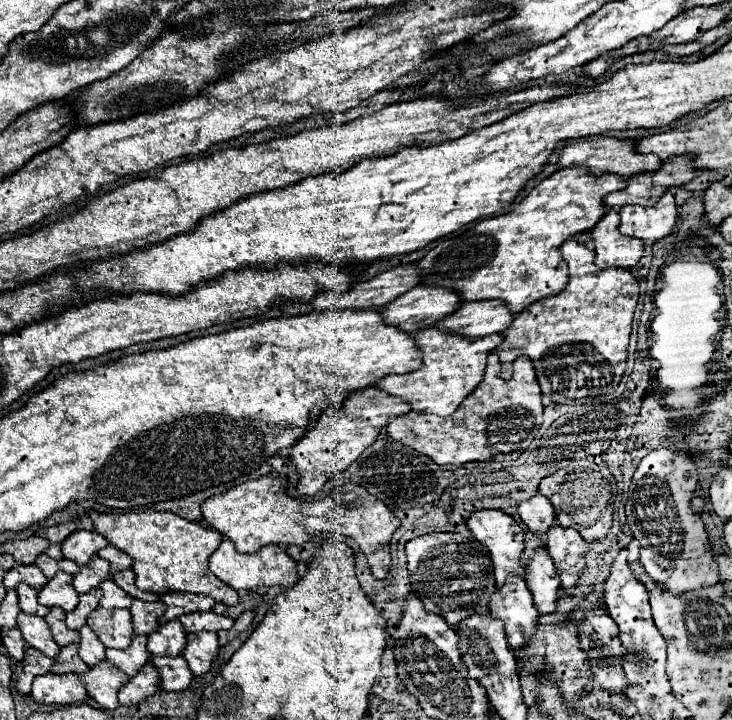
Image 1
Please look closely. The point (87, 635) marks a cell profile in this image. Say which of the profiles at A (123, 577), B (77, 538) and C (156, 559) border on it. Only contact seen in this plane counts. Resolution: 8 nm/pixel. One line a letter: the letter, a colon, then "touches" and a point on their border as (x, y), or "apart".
A: apart
B: apart
C: apart

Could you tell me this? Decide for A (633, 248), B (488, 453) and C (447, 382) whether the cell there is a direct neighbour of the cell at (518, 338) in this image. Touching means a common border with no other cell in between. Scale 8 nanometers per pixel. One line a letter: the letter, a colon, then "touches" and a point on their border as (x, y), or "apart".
A: touches (605, 268)
B: touches (536, 375)
C: touches (500, 342)

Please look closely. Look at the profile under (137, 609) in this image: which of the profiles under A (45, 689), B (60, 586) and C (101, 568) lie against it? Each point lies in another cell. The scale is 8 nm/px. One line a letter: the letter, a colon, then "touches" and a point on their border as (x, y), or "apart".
A: apart
B: apart
C: apart

